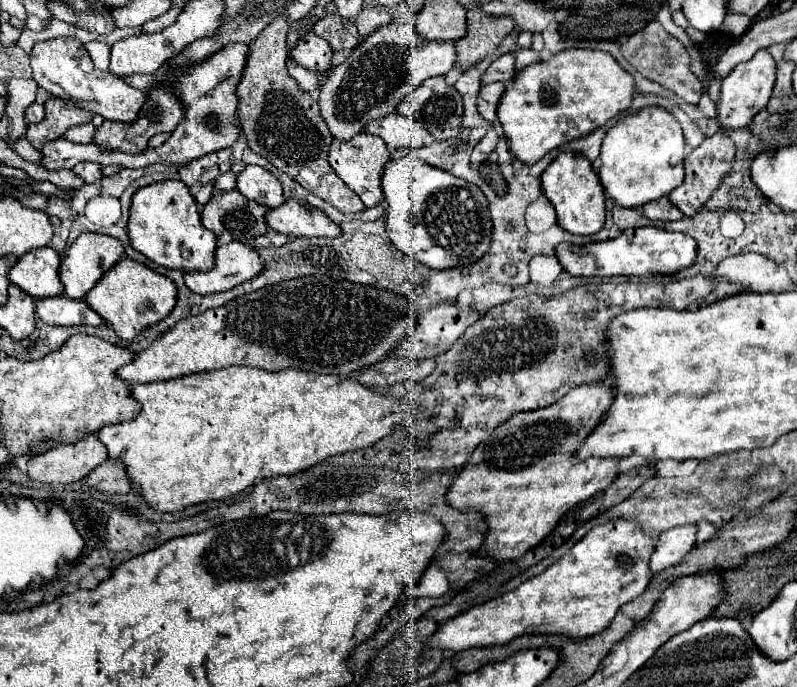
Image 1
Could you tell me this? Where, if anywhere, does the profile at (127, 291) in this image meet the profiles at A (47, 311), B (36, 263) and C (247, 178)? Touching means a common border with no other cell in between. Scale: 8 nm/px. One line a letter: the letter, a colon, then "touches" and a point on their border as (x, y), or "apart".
A: touches (94, 311)
B: apart
C: apart

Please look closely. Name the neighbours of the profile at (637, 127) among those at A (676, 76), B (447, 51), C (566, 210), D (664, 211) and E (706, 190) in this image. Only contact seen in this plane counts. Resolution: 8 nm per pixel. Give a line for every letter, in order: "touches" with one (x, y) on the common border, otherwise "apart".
A: apart
B: apart
C: touches (602, 185)
D: touches (652, 201)
E: touches (684, 174)

